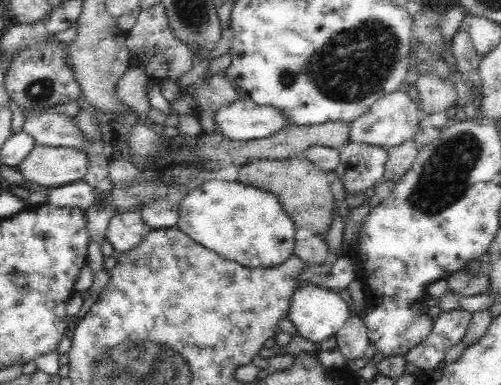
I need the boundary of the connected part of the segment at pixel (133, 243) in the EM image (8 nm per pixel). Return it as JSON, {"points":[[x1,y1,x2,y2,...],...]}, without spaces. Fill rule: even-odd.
{"points":[[139,211,118,212,109,222,106,240,113,246,114,254,126,253,132,251,152,230]]}

